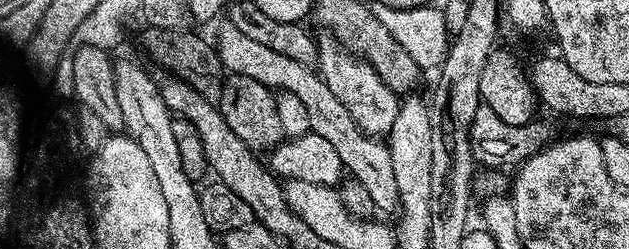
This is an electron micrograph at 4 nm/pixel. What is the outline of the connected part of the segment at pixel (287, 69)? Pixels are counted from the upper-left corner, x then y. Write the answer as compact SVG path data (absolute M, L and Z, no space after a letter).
M231 24L225 26L218 34L218 42L216 41L216 49L223 67L230 74L252 76L252 80L260 80L260 84L269 86L275 92L282 91L295 95L308 108L311 131L324 136L324 140L328 140L328 144L332 144L332 148L340 152L340 160L348 171L349 177L360 180L360 184L364 184L365 190L372 195L375 211L397 211L399 209L397 186L395 173L392 170L392 156L387 143L377 137L370 137L357 126L317 69L300 64L289 56L272 52L271 48L253 41L251 37L244 36Z

